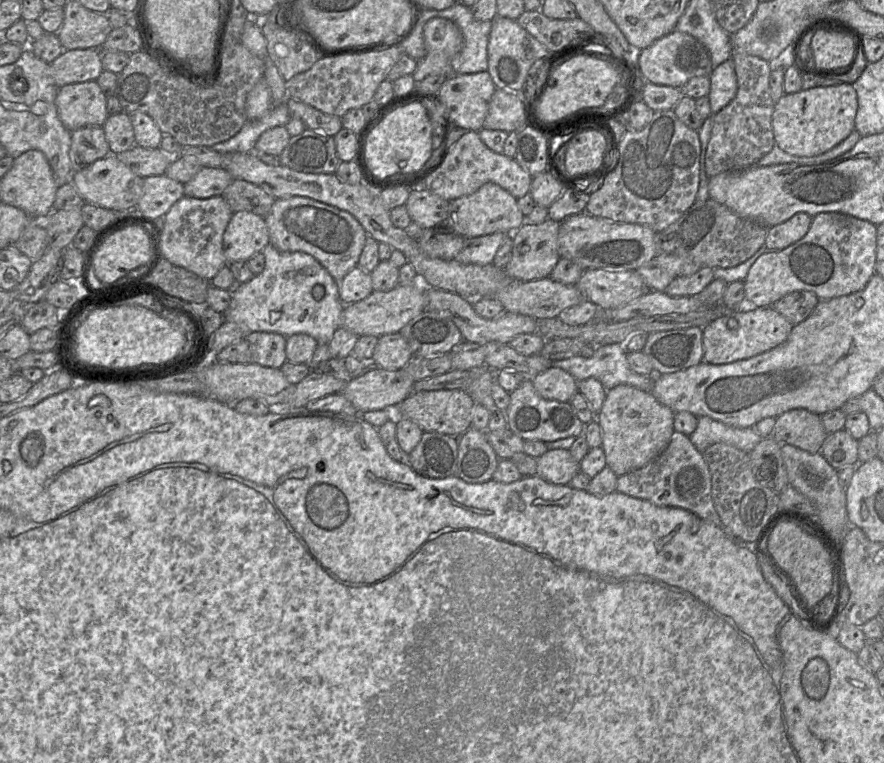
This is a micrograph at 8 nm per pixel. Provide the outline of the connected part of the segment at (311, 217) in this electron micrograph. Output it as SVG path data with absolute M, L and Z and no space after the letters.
M309 197L275 199L270 212L264 218L269 230L270 244L280 251L310 254L337 282L358 265L368 236L363 226L349 212Z

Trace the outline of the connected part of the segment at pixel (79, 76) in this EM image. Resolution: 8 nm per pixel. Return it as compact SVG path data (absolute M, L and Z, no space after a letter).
M102 49L64 50L51 64L58 88L86 81L96 81L103 71Z

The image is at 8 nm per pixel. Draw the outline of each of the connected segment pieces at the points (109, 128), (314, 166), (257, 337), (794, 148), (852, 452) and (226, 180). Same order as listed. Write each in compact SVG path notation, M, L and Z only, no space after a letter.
M124 111L107 117L102 128L113 155L127 151L135 144L130 115Z
M310 128L291 136L279 163L306 173L336 173L341 163L333 136Z
M274 332L247 333L252 362L264 367L281 368L286 357L286 337Z
M849 83L814 87L792 94L784 93L776 102L772 114L775 145L795 156L820 155L843 141L855 128L857 108L857 94Z
M844 428L829 433L825 438L820 453L835 469L847 465L858 465L858 440Z
M202 167L184 184L184 194L195 198L220 196L232 181L232 175L223 167Z

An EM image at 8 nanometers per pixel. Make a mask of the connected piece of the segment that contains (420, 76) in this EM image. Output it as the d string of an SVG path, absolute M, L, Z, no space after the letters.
M435 17L425 24L423 36L426 55L422 59L415 59L418 65L412 75L414 80L421 82L431 74L452 75L452 59L463 47L463 35L460 28L448 19Z

